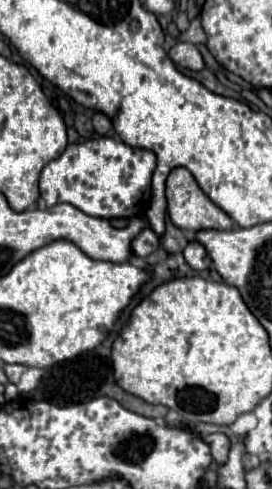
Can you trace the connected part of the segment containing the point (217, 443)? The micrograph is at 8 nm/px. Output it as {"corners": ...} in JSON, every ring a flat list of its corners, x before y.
{"corners":[[210,434,204,438,204,442,210,446,214,462,224,464,224,458,228,456,228,438,224,438,224,434]]}

